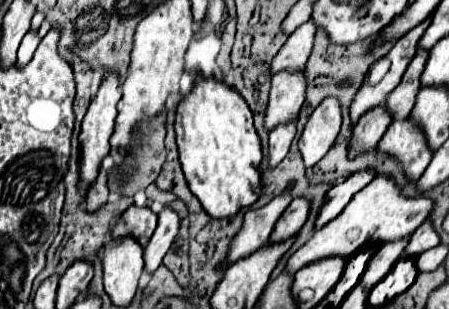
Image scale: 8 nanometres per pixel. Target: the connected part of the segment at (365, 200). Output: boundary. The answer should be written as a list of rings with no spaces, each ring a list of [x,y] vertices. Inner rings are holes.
[[[376,176],[368,186],[364,186],[358,194],[354,194],[354,198],[348,202],[348,206],[342,210],[340,216],[336,216],[324,228],[316,230],[314,236],[290,256],[284,272],[296,274],[300,268],[316,260],[324,260],[330,256],[350,258],[362,248],[380,246],[386,242],[396,242],[400,238],[406,238],[428,218],[430,210],[432,210],[432,200],[428,200],[426,196],[404,198],[400,196],[398,186],[390,178]]]

